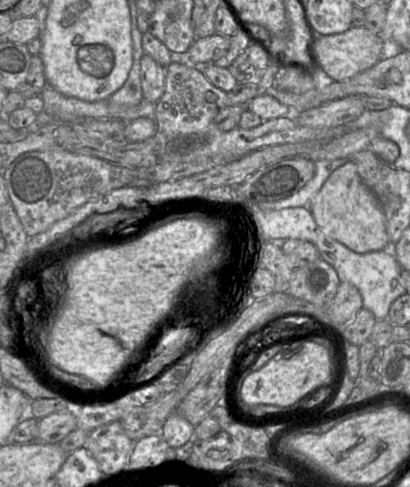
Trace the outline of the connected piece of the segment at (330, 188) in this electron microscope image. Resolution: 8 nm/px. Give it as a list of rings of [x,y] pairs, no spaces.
[[[347,161],[335,169],[310,205],[316,224],[330,237],[356,253],[389,249],[386,219],[373,192],[361,180],[356,165]]]

